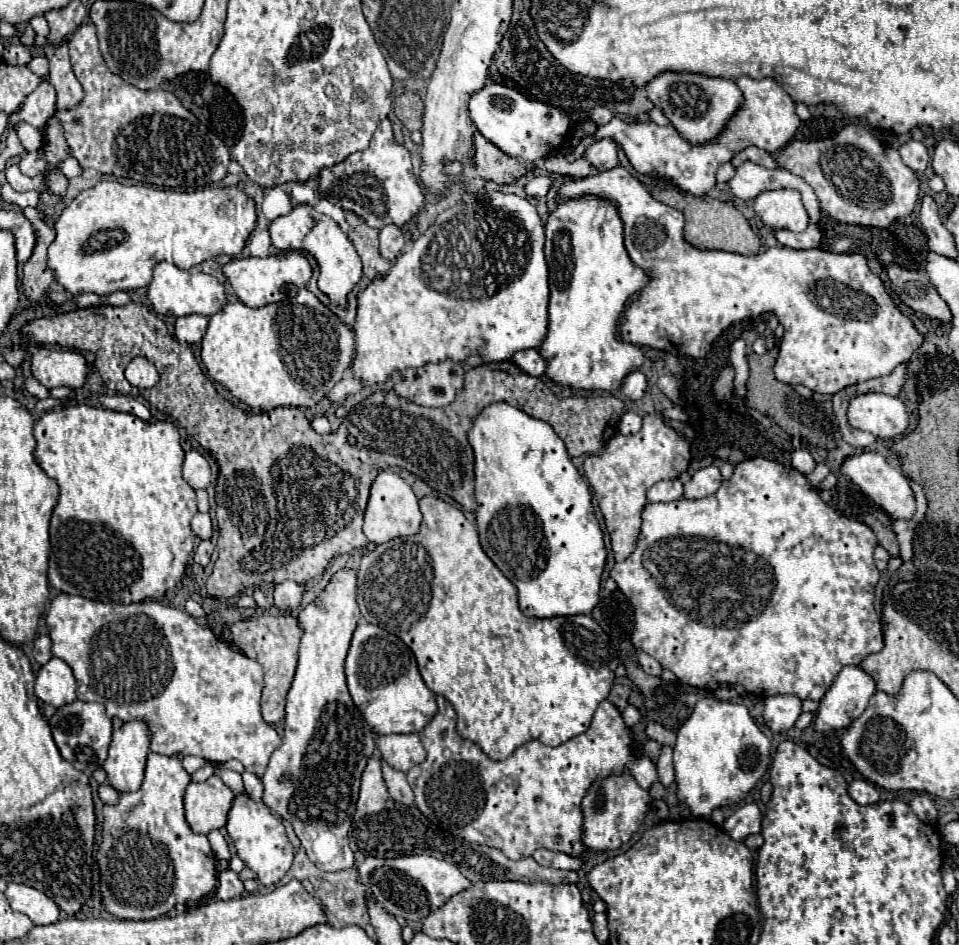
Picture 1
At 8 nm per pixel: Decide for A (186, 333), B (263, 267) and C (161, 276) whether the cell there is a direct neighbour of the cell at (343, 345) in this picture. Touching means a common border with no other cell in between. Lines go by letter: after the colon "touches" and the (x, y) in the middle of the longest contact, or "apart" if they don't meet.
A: touches (204, 332)
B: touches (269, 303)
C: touches (220, 310)

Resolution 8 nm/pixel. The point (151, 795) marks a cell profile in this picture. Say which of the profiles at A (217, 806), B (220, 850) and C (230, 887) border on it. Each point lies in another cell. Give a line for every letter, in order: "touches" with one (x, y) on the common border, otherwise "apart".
A: touches (184, 813)
B: touches (212, 849)
C: touches (216, 884)

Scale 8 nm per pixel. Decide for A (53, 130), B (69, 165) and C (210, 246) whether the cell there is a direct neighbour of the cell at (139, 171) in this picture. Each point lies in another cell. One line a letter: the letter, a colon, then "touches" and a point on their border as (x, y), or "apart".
A: touches (64, 134)
B: touches (76, 161)
C: touches (164, 187)

